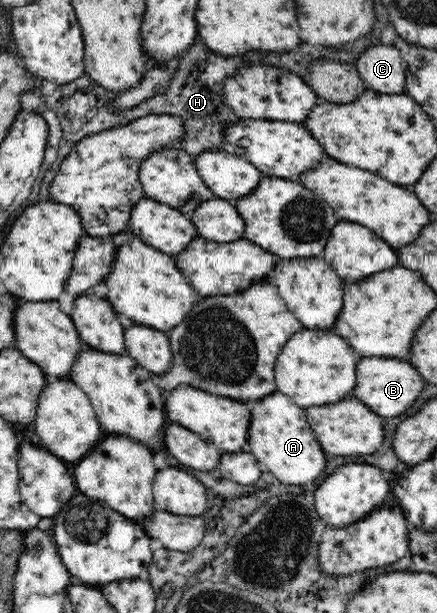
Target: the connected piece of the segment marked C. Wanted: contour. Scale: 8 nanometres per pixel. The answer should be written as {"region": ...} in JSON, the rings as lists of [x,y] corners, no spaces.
{"region":[[[394,45],[372,46],[354,65],[368,88],[380,93],[406,93],[406,67],[401,50]]]}

